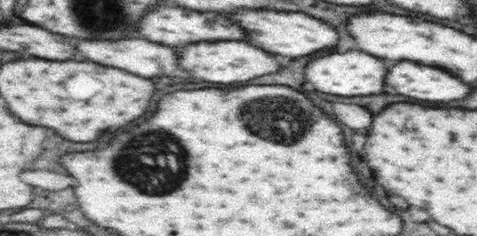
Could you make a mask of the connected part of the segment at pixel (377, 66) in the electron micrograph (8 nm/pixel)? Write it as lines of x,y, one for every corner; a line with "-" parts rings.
350,50
350,52
332,52
324,56
310,58
304,66
304,80
310,82
318,92
334,94
334,96
368,96
378,94
382,88
384,66
378,58
370,54

